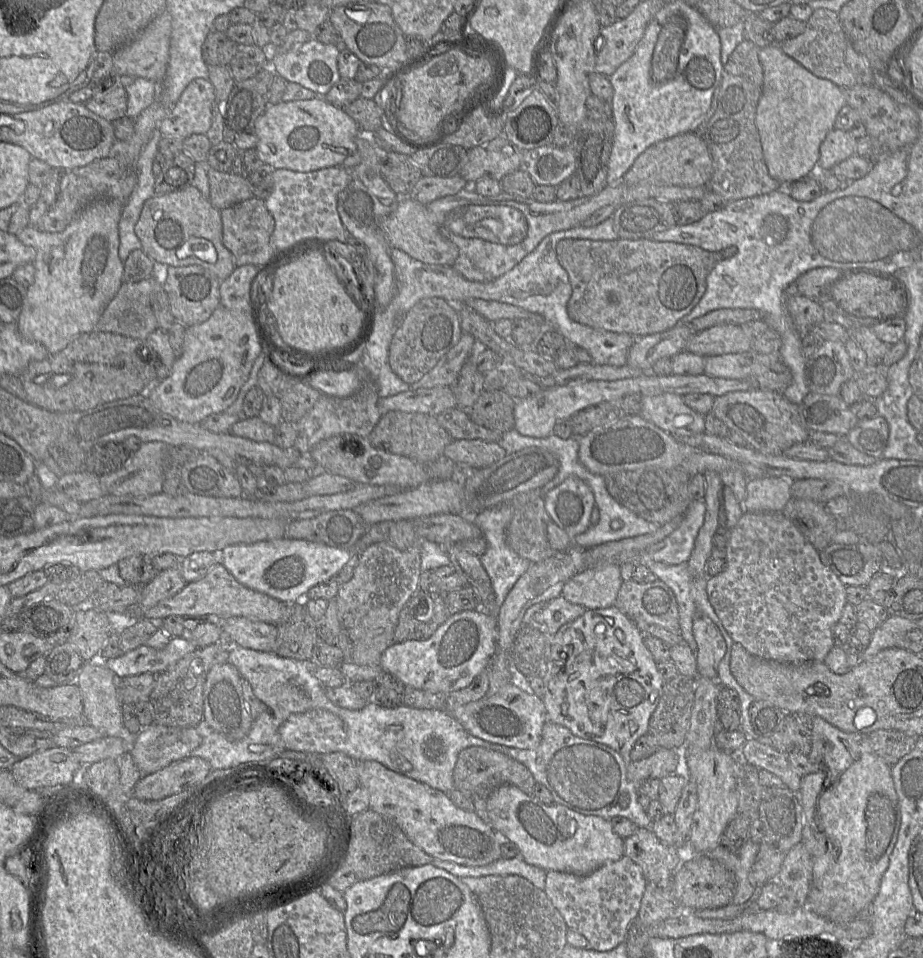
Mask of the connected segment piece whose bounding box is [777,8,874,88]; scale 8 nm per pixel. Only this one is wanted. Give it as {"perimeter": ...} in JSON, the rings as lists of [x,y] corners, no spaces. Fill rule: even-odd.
{"perimeter":[[[826,8],[813,10],[801,34],[777,44],[786,55],[812,74],[830,80],[840,88],[874,84],[873,69],[866,58],[853,48],[841,27],[838,13],[832,10]]]}

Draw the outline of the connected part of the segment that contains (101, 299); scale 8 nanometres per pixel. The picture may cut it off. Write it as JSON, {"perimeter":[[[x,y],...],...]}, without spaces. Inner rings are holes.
{"perimeter":[[[100,199],[89,204],[62,232],[45,232],[29,225],[16,235],[20,242],[36,251],[32,262],[34,281],[27,288],[26,301],[17,321],[18,331],[24,339],[44,346],[50,355],[63,350],[79,335],[94,331],[105,307],[123,283],[118,229],[123,207],[118,201]]]}

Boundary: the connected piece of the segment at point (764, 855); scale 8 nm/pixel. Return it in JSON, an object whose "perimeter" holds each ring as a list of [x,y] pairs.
{"perimeter":[[[761,843],[760,850],[751,867],[749,881],[756,886],[776,880],[786,853],[769,843]]]}

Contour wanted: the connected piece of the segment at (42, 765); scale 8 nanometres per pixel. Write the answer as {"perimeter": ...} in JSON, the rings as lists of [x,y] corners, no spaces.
{"perimeter":[[[53,747],[18,760],[10,771],[20,786],[38,790],[70,785],[75,773],[83,766],[87,765],[81,765],[75,760],[70,749]]]}

